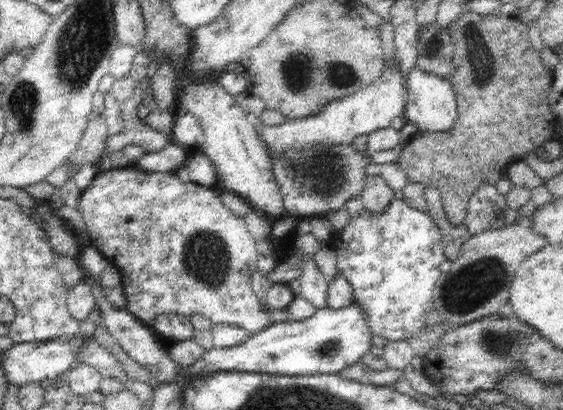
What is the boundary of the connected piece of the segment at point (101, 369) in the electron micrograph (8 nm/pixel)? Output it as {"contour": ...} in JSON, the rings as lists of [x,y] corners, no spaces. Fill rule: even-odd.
{"contour":[[[94,338],[83,342],[78,349],[82,352],[78,355],[77,364],[86,363],[94,367],[106,379],[117,378],[123,383],[127,381],[127,374],[121,362]]]}

